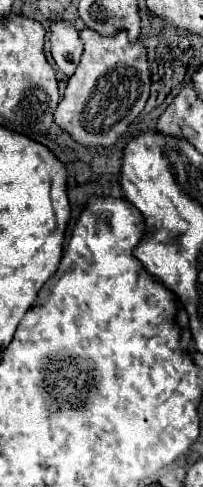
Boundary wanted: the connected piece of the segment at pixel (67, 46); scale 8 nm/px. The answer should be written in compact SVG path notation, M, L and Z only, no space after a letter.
M50 17L50 45L54 63L66 77L70 77L76 71L84 51L80 31L60 17Z

